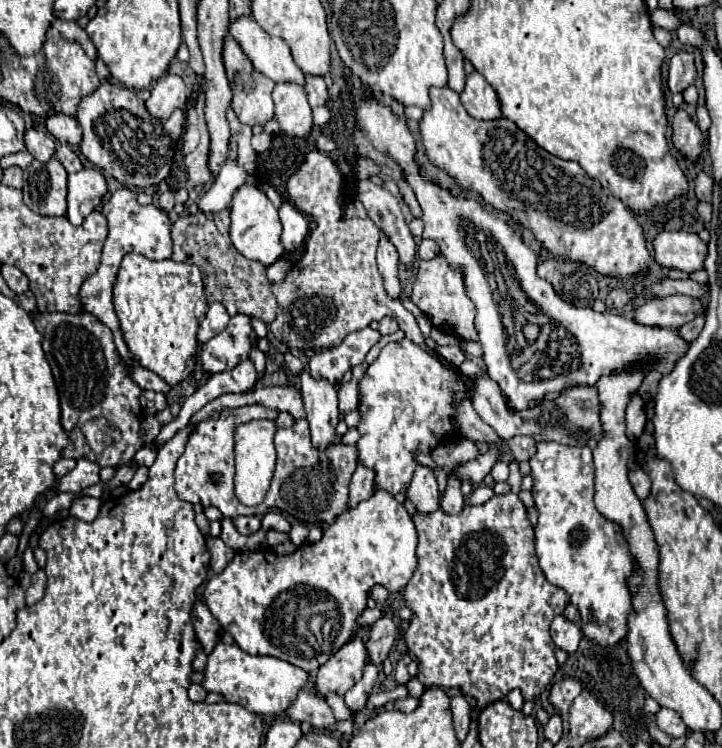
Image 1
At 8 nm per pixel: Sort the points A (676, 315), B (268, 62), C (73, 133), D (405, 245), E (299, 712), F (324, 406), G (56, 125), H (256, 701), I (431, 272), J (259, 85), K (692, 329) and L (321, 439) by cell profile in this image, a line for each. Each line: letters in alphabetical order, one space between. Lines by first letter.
A
B
C G
D
E
F L
H
I
J
K

